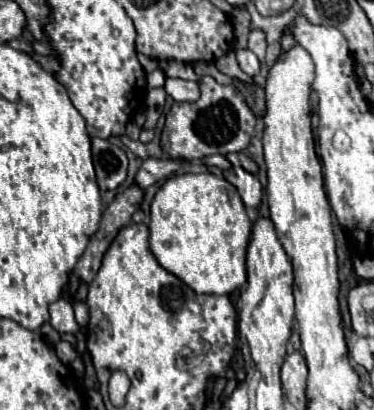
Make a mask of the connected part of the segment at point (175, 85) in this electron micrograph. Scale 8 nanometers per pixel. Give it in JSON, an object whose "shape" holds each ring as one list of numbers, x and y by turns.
{"shape":[[165,78,163,88,175,102,193,102,199,98,199,86,197,86,197,82,191,82,191,80]]}

